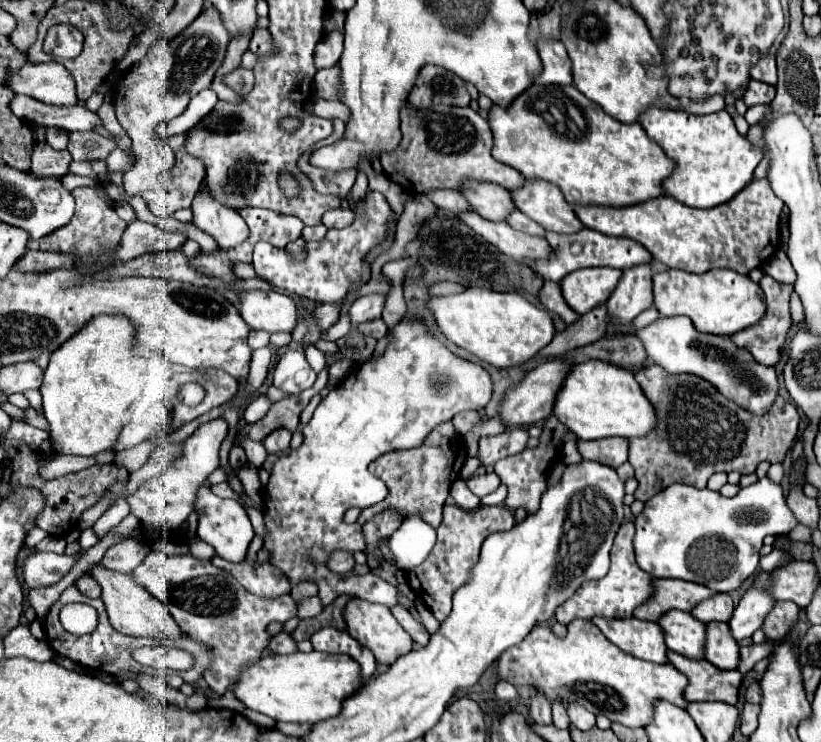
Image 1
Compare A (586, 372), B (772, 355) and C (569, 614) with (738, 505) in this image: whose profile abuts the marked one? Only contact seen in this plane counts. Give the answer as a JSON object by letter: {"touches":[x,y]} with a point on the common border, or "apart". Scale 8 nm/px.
{"A":"apart","B":"apart","C":{"touches":[635,554]}}

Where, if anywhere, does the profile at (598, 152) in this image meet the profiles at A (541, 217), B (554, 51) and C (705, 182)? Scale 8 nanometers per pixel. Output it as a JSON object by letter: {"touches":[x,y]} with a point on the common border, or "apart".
{"A":{"touches":[556,186]},"B":{"touches":[553,84]},"C":{"touches":[662,150]}}

